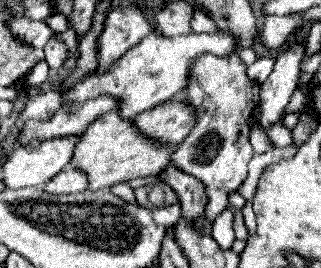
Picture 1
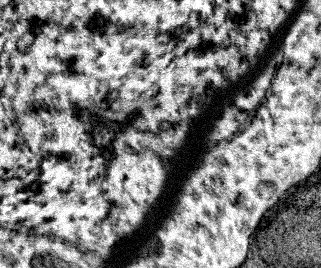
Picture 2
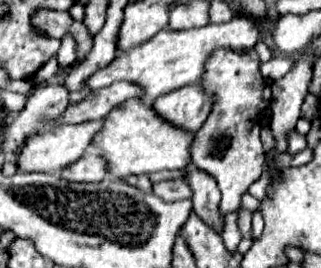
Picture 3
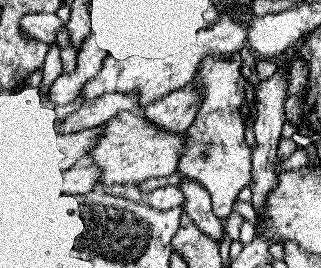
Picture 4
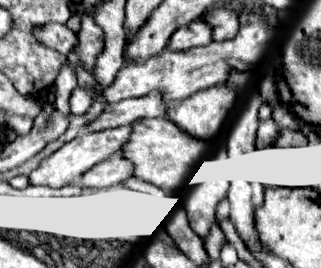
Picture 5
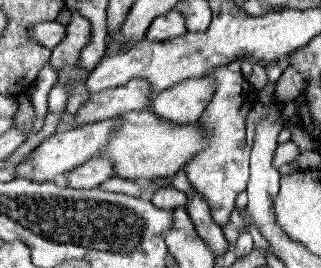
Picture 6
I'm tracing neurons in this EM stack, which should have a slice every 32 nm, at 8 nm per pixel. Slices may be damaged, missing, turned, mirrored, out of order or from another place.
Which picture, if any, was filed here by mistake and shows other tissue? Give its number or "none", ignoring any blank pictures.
2

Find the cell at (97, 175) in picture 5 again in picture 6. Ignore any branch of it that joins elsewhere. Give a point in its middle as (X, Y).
(100, 169)

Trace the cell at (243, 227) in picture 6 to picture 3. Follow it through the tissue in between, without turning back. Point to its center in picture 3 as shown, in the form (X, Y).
(244, 215)

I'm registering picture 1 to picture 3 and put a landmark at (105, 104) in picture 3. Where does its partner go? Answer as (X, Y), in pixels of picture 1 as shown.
(91, 116)

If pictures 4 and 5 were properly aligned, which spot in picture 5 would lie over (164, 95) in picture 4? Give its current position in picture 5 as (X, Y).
(184, 100)

